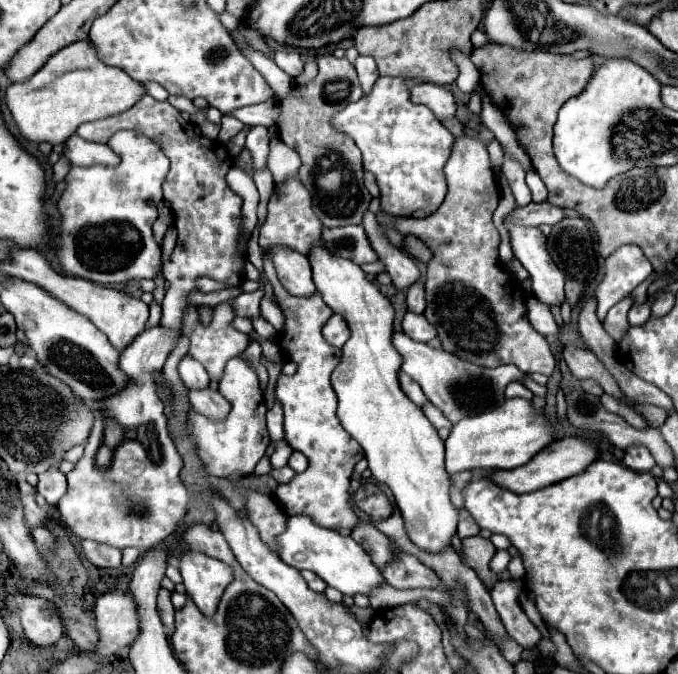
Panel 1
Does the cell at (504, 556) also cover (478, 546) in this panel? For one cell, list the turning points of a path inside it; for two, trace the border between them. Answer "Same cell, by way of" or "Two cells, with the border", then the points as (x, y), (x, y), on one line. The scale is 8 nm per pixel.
Two cells, with the border (497, 550), (496, 554), (492, 557), (492, 560), (490, 561), (490, 569), (492, 570), (492, 573), (497, 574), (497, 576), (502, 576), (507, 571)

